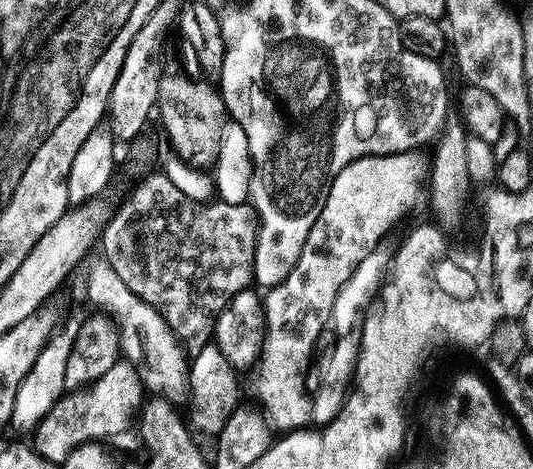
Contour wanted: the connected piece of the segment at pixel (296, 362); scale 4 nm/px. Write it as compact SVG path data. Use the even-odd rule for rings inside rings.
M411 152L368 154L366 158L347 164L347 168L343 168L343 172L339 172L331 184L323 212L319 212L319 220L315 220L311 232L307 232L307 244L303 244L303 252L299 252L295 268L291 268L291 272L278 286L270 286L264 291L264 341L259 361L252 367L251 374L253 394L261 401L266 414L264 417L274 431L292 432L302 429L310 421L311 398L308 393L305 395L304 374L308 370L310 373L319 346L317 341L330 325L332 308L339 290L351 279L361 261L374 253L372 250L376 248L377 241L416 204L421 194L421 177L426 177L427 170L425 166L421 167L420 160L414 156Z

